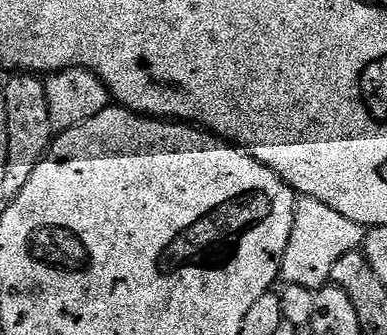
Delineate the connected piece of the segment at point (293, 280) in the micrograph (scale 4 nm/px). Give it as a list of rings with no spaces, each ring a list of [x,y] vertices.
[[[313,196],[296,197],[293,236],[289,236],[289,248],[285,248],[285,256],[281,260],[280,279],[289,286],[319,291],[330,283],[333,264],[337,264],[337,260],[341,260],[345,252],[360,249],[364,237],[364,227],[341,216],[341,212],[333,212],[329,204],[313,200]]]

